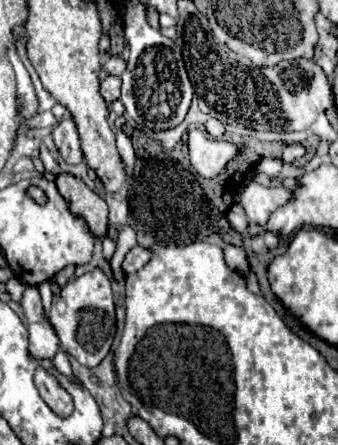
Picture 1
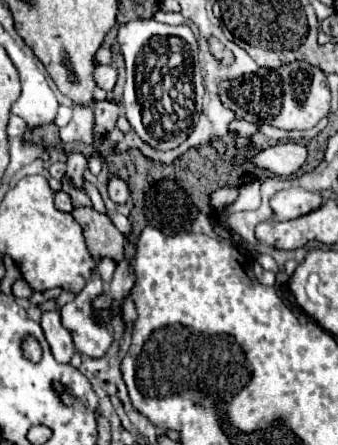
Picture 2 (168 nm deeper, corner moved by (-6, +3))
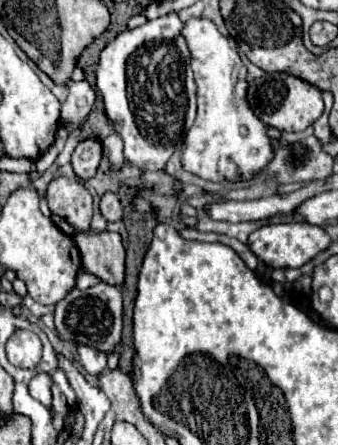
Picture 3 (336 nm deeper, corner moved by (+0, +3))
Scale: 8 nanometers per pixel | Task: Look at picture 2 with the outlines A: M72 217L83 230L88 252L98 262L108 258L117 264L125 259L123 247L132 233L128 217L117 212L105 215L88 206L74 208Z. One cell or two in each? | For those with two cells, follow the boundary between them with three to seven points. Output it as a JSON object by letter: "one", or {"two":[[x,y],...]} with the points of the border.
{"A":{"two":[[107,214],[111,222],[126,237]]}}

